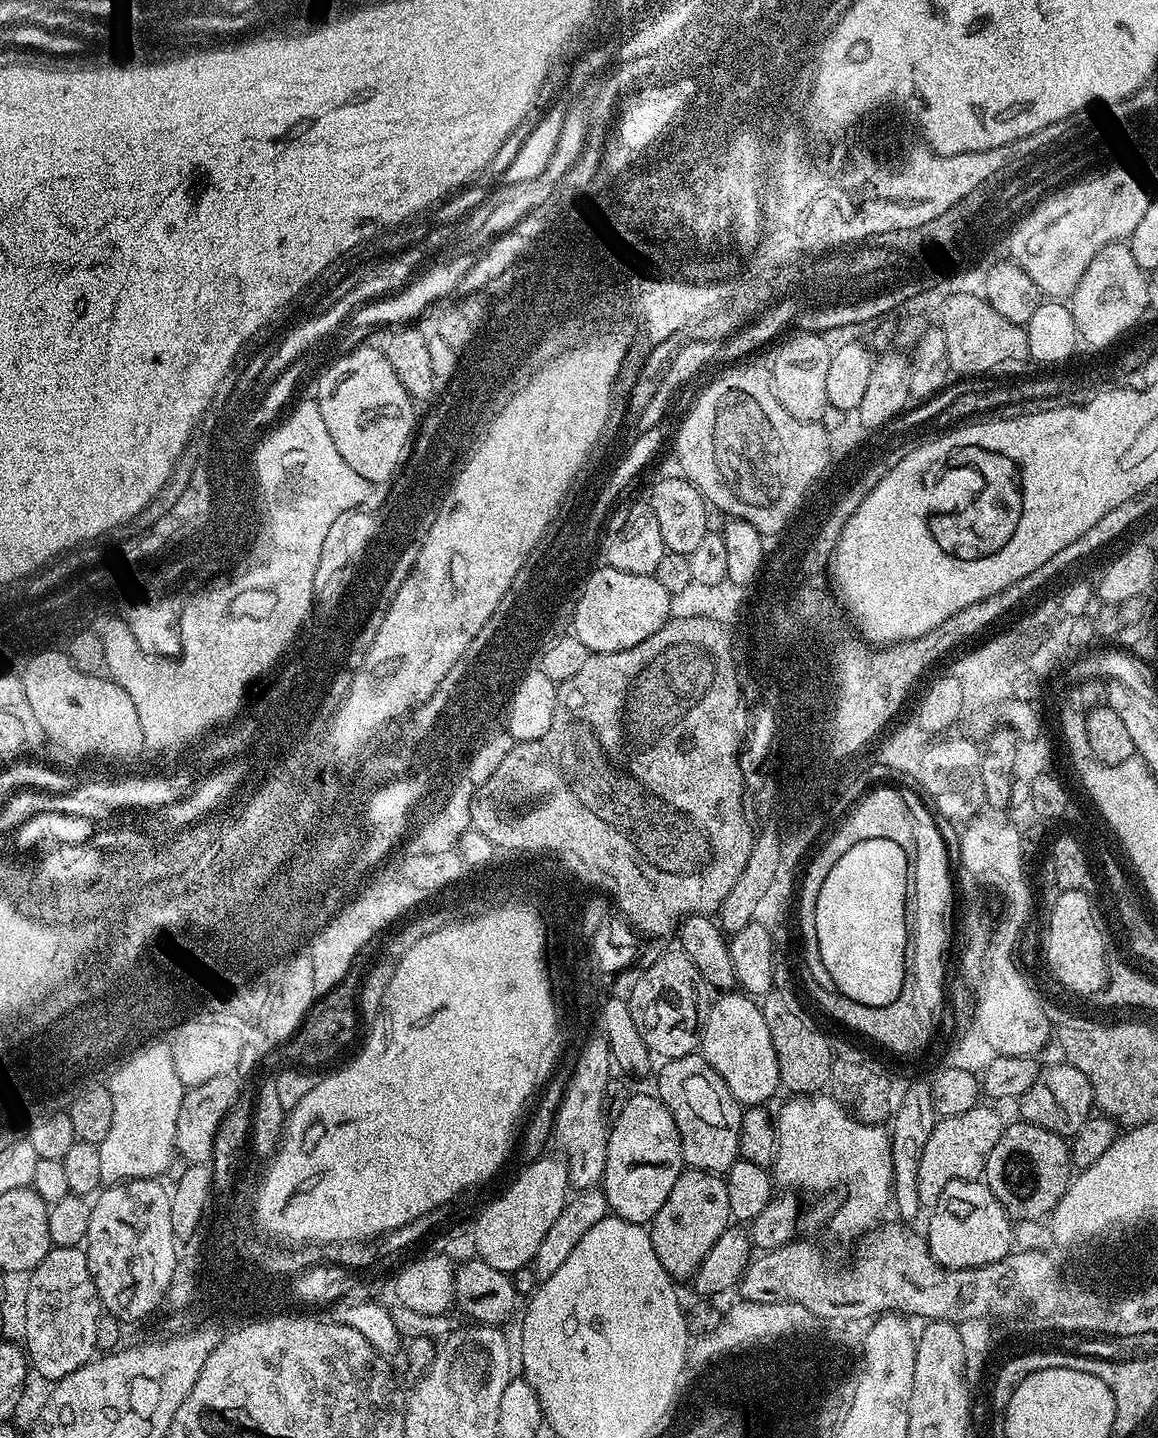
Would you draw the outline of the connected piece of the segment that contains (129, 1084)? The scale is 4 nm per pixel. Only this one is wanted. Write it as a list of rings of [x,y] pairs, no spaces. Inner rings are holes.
[[[155,1047],[152,1052],[145,1052],[143,1056],[136,1057],[136,1060],[116,1076],[112,1088],[116,1091],[113,1106],[114,1122],[110,1122],[110,1134],[106,1134],[106,1138],[98,1145],[102,1169],[101,1185],[111,1186],[123,1184],[125,1180],[151,1180],[163,1177],[164,1171],[170,1166],[170,1160],[177,1155],[176,1123],[186,1091],[186,1087],[176,1081],[175,1072],[172,1072],[168,1063],[166,1050]]]

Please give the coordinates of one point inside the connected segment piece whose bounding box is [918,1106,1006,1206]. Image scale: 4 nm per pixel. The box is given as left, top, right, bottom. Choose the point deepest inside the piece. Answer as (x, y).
(959, 1146)

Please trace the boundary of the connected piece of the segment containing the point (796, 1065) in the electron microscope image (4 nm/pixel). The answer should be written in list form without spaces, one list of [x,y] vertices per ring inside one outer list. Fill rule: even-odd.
[[[773,987],[763,997],[762,1007],[766,1026],[770,1026],[770,1042],[774,1042],[774,1054],[778,1054],[778,1074],[781,1085],[792,1094],[816,1094],[832,1078],[834,1047],[824,1037],[824,1032],[812,1021],[812,1016],[800,1005],[800,1000],[788,988]]]

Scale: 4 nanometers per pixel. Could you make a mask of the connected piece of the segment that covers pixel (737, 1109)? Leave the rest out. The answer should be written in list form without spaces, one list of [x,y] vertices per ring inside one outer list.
[[[703,1054],[664,1060],[661,1065],[660,1073],[656,1076],[654,1092],[660,1097],[666,1110],[670,1110],[670,1114],[674,1118],[674,1126],[678,1126],[685,1165],[703,1172],[717,1174],[728,1172],[732,1163],[740,1156],[740,1131],[744,1117],[741,1104],[736,1101],[734,1094],[730,1094],[730,1086],[726,1086],[726,1082],[722,1082],[718,1070],[714,1070],[714,1066],[710,1066],[710,1062],[706,1062]]]

